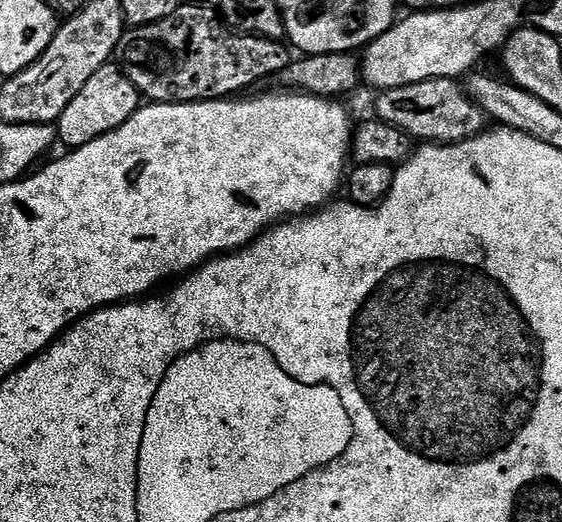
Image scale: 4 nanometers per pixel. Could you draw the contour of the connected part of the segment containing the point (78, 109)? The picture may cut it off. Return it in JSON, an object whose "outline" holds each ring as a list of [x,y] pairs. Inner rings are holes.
{"outline":[[[110,63],[99,67],[91,79],[87,79],[87,84],[83,86],[83,91],[67,103],[61,118],[55,122],[57,130],[57,141],[65,144],[66,150],[72,151],[123,127],[131,115],[135,115],[138,109],[142,108],[143,98],[141,92],[131,83],[131,79],[126,75],[124,68],[120,64]]]}

